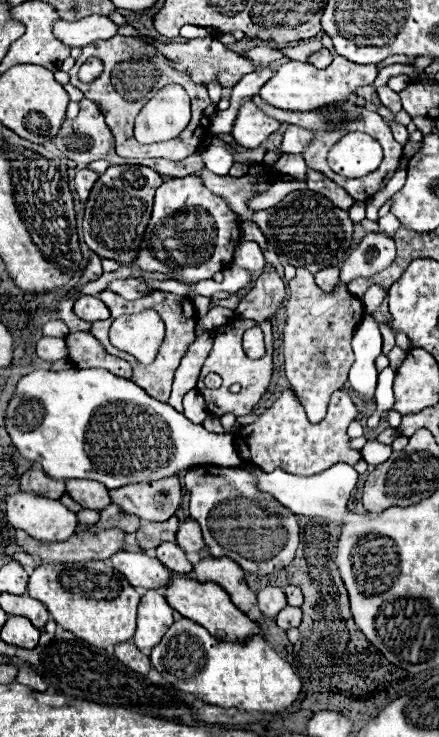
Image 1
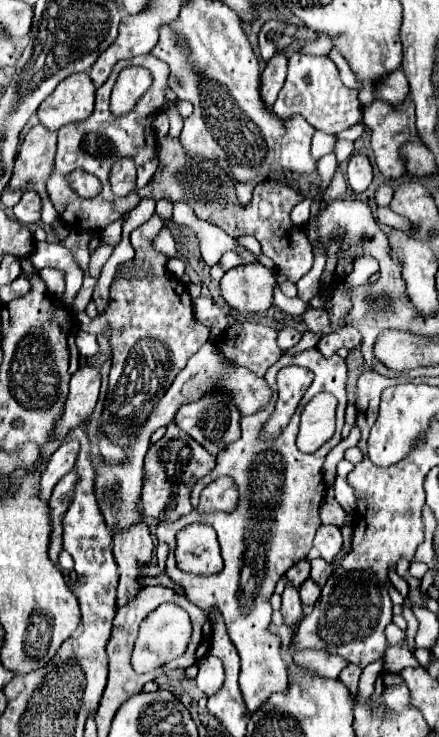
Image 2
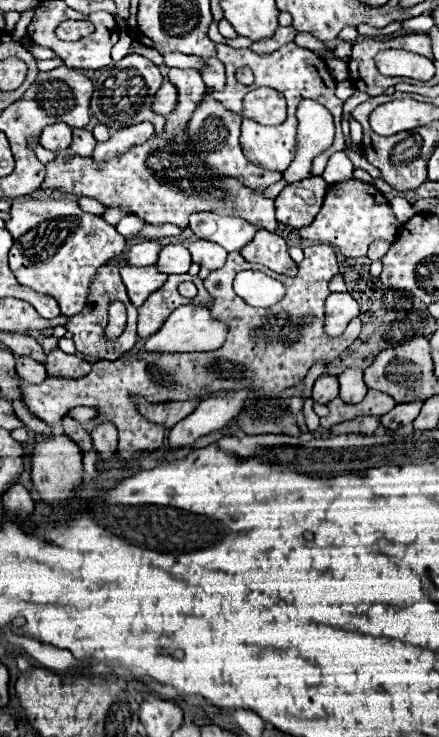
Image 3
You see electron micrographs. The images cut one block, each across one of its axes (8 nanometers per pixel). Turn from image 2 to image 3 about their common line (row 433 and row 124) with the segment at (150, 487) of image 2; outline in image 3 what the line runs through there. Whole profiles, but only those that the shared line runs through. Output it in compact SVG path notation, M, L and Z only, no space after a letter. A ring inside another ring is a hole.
M170 68L170 82L176 84L180 92L180 104L174 112L166 116L166 126L162 136L152 136L146 144L134 146L124 156L108 162L96 164L92 158L82 158L74 154L70 148L62 150L56 160L46 164L46 180L42 188L58 188L62 192L98 198L108 208L126 206L136 216L140 216L146 224L176 224L180 228L188 226L188 218L196 212L216 212L220 216L240 216L248 222L262 226L270 232L276 230L274 216L274 200L264 198L262 192L254 192L242 186L234 178L224 178L210 168L200 168L190 154L188 158L188 140L186 140L186 122L190 120L196 104L202 100L206 92L206 84L198 70L180 70ZM254 212L254 214L242 214Z

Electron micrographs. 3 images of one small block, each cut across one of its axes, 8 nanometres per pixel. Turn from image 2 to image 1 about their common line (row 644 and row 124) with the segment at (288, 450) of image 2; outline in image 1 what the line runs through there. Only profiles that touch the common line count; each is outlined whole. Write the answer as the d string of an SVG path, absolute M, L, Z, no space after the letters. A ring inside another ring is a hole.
M248 100L240 106L238 118L232 128L232 136L240 146L256 148L264 140L268 140L268 136L278 128L280 128L278 120L264 114L252 100Z

